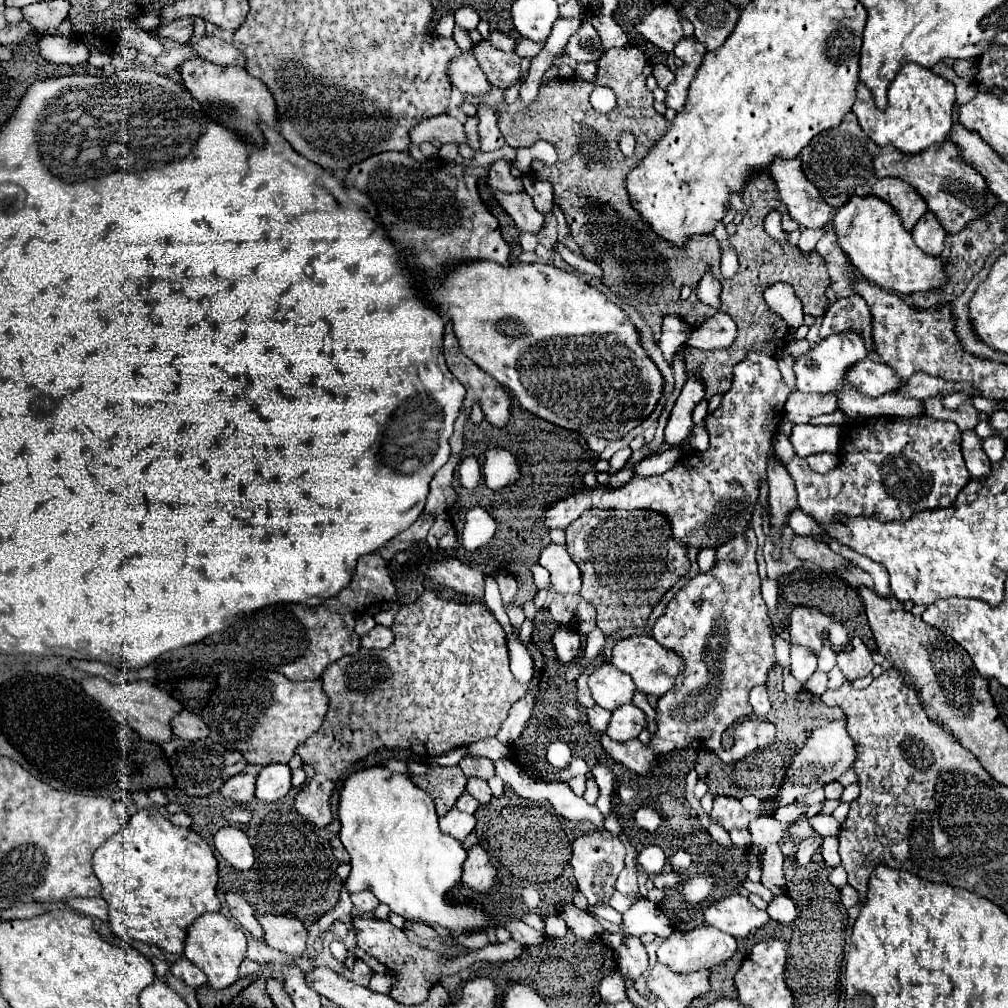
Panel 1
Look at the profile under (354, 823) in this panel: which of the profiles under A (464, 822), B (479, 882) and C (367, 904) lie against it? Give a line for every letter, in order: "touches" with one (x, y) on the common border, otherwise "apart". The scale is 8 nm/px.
A: touches (447, 833)
B: touches (462, 868)
C: touches (371, 891)

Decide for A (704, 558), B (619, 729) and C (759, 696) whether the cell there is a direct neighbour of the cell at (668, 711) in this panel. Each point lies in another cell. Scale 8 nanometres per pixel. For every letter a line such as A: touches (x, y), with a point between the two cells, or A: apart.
A: touches (712, 565)
B: touches (617, 740)
C: touches (751, 706)

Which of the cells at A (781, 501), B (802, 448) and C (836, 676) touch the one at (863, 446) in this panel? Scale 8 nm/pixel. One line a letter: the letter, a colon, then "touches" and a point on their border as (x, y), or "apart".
A: touches (793, 483)
B: touches (841, 440)
C: apart

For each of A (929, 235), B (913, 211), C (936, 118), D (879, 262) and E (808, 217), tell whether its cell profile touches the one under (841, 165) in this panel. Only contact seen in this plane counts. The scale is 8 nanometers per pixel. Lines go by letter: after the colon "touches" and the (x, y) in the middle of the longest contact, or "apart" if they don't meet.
A: touches (938, 220)
B: touches (907, 185)
C: touches (890, 144)
D: touches (853, 196)
E: touches (814, 185)

